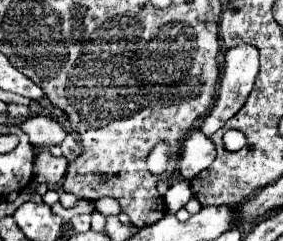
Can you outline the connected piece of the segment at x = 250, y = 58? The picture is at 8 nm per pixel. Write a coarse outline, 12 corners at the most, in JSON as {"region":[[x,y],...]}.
{"region":[[259,51],[225,53],[217,101],[201,123],[211,137],[247,101],[259,73]]}

